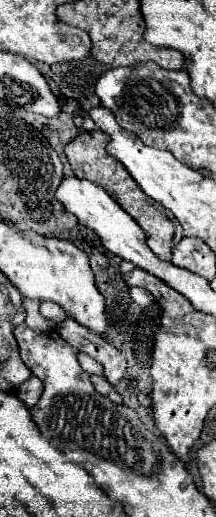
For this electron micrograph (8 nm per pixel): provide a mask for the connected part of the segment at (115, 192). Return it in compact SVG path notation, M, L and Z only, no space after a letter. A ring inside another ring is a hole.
M90 131L90 133L80 133L74 141L70 141L66 145L66 157L72 165L72 171L76 177L80 179L88 179L88 181L94 181L96 185L104 187L108 195L112 195L114 201L120 203L120 207L134 217L134 221L144 229L146 233L146 239L148 239L148 245L156 251L156 255L164 261L170 261L172 259L172 247L174 243L178 243L182 239L182 235L178 233L180 227L176 225L176 221L170 219L170 215L158 207L150 197L146 197L142 193L142 189L138 187L138 183L128 175L128 171L122 167L122 163L118 163L116 159L112 159L108 153L106 153L106 145L108 145L110 137L102 131Z

